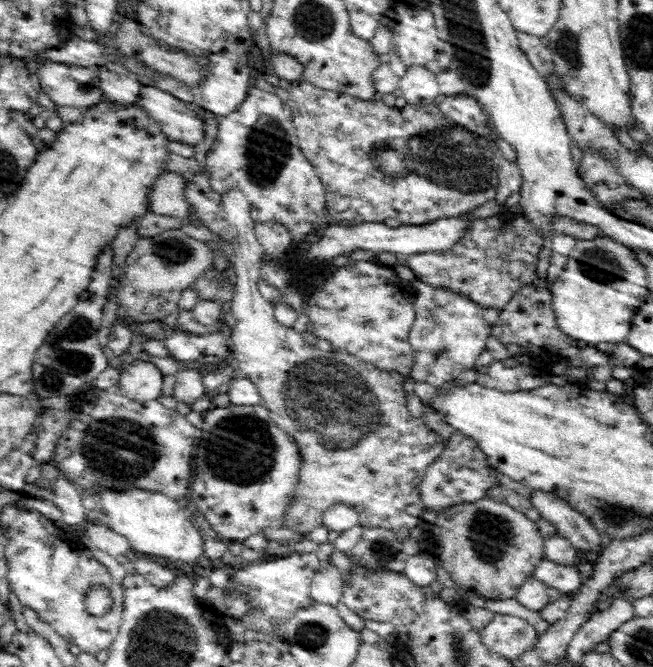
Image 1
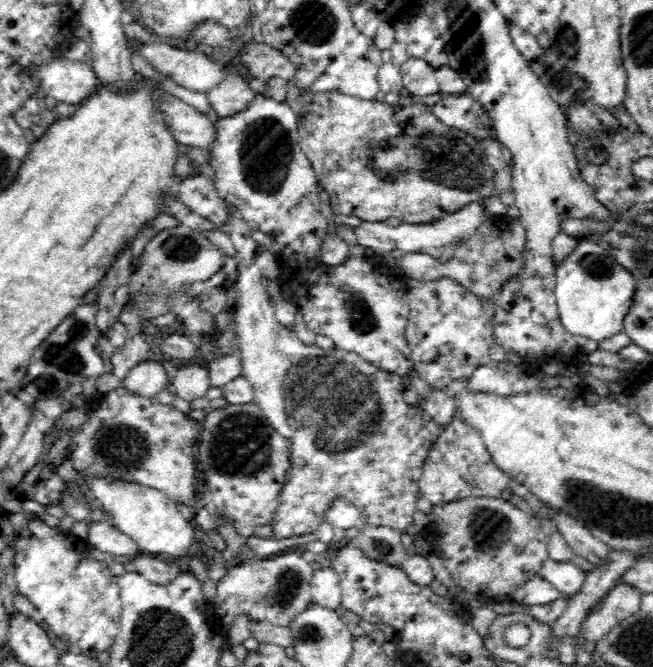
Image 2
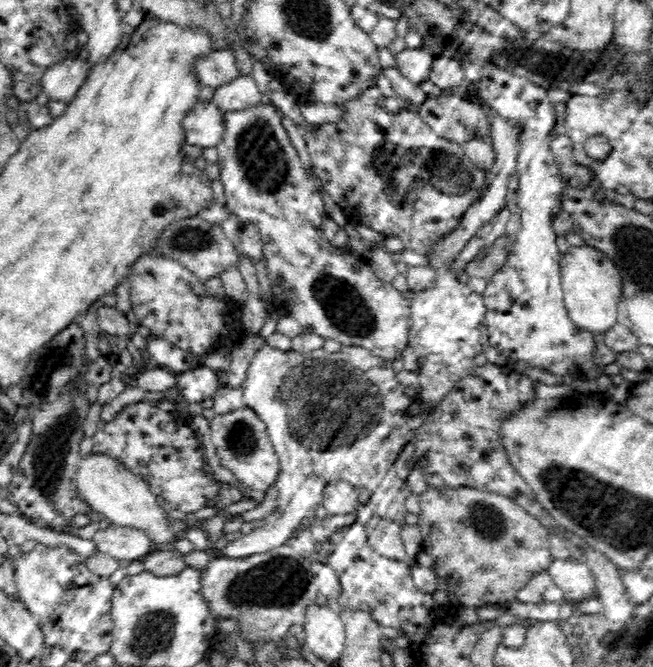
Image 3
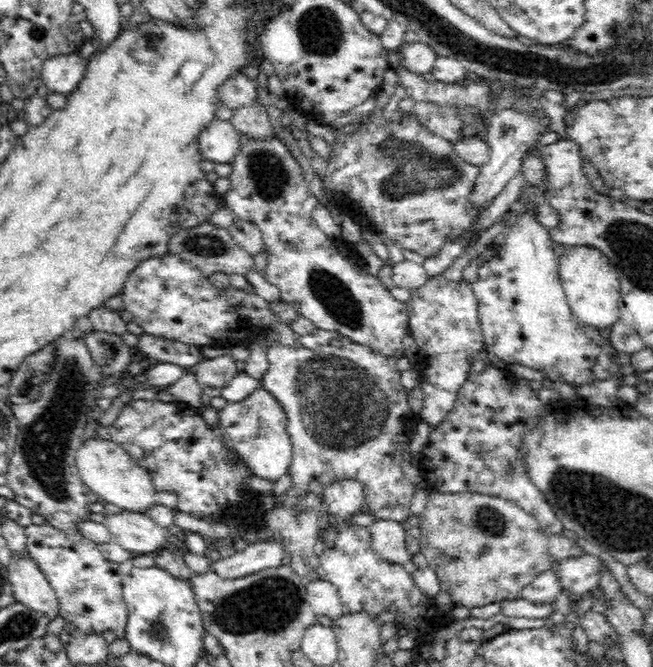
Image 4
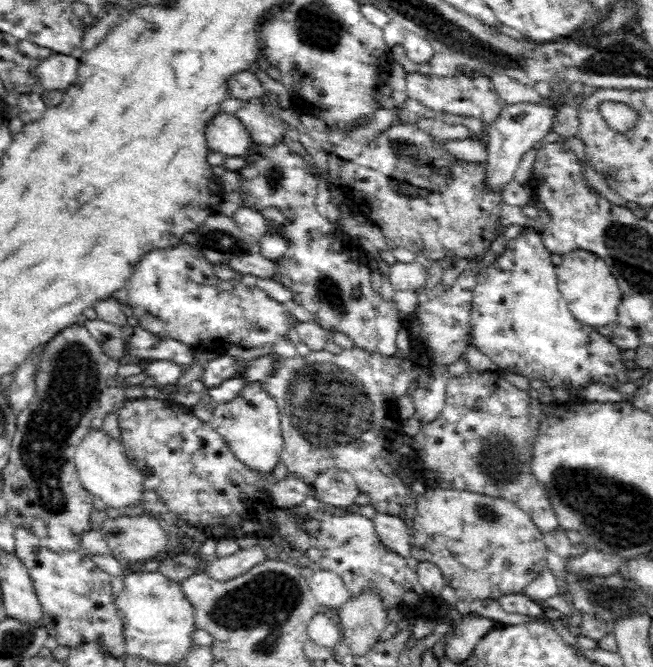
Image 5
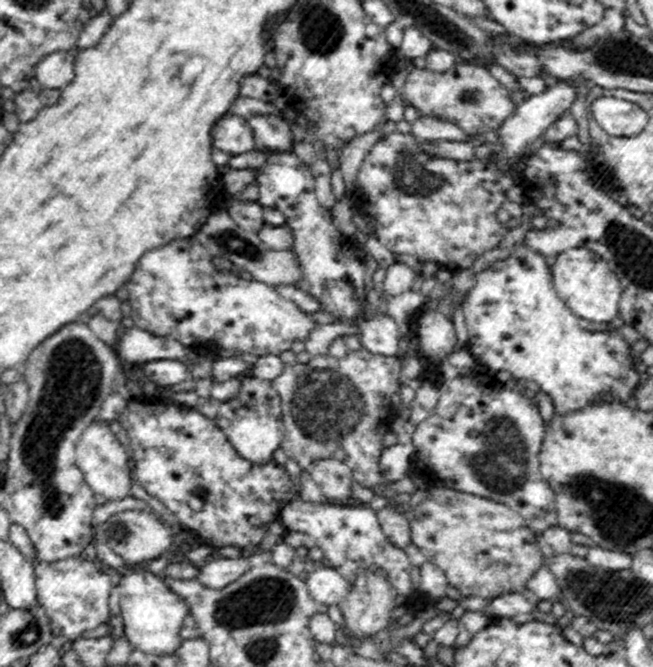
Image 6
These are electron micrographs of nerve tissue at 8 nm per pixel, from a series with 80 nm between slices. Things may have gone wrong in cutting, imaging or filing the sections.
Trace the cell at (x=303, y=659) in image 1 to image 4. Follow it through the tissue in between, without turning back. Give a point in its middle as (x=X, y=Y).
(x=320, y=645)

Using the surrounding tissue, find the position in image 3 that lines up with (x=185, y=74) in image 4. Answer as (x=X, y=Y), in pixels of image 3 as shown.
(x=176, y=60)

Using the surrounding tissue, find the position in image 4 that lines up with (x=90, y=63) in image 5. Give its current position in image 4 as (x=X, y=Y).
(x=93, y=64)

